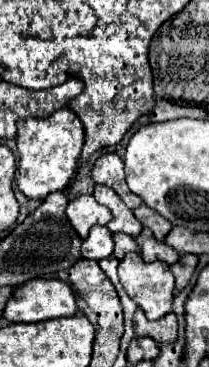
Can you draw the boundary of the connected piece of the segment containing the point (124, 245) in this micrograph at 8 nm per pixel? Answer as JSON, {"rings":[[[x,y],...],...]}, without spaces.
{"rings":[[[116,232],[114,234],[114,256],[118,258],[118,260],[122,260],[128,252],[138,252],[140,248],[138,248],[138,244],[136,244],[136,240],[132,238],[132,236],[128,236],[128,234],[124,234],[124,232]]]}

